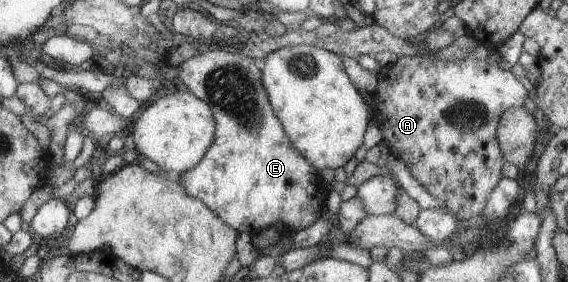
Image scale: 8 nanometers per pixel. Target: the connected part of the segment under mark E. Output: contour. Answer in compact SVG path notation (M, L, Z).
M212 49L209 50L209 52L199 53L197 56L191 57L183 62L183 64L180 64L179 68L177 68L177 76L179 76L179 82L177 82L177 84L179 84L181 88L193 93L197 98L200 98L211 107L216 122L213 144L209 147L209 150L207 150L201 162L191 170L180 175L180 183L185 189L185 192L189 196L199 199L203 204L206 204L227 226L234 228L238 233L246 232L253 238L255 238L261 230L275 225L276 222L281 222L283 228L288 228L289 231L291 230L294 233L311 226L317 218L326 211L326 184L319 175L319 171L292 145L281 121L273 112L268 94L262 83L261 62L254 58L243 56L242 54L231 54L231 52Z

